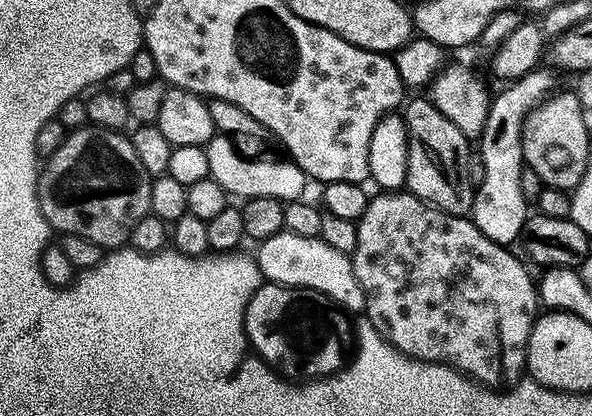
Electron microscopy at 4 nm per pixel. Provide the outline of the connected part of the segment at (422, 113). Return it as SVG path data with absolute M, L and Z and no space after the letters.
M424 95L413 96L416 98L412 102L409 100L402 109L402 116L408 128L407 192L414 194L418 199L422 199L426 204L433 205L435 209L441 209L443 213L458 215L459 217L471 214L474 188L470 183L470 175L468 174L469 138L464 137L462 131L458 131L458 127L454 127L454 123L450 123L450 119L446 119L446 115L442 115L442 111L438 111L438 107L433 101L427 96L420 96Z

